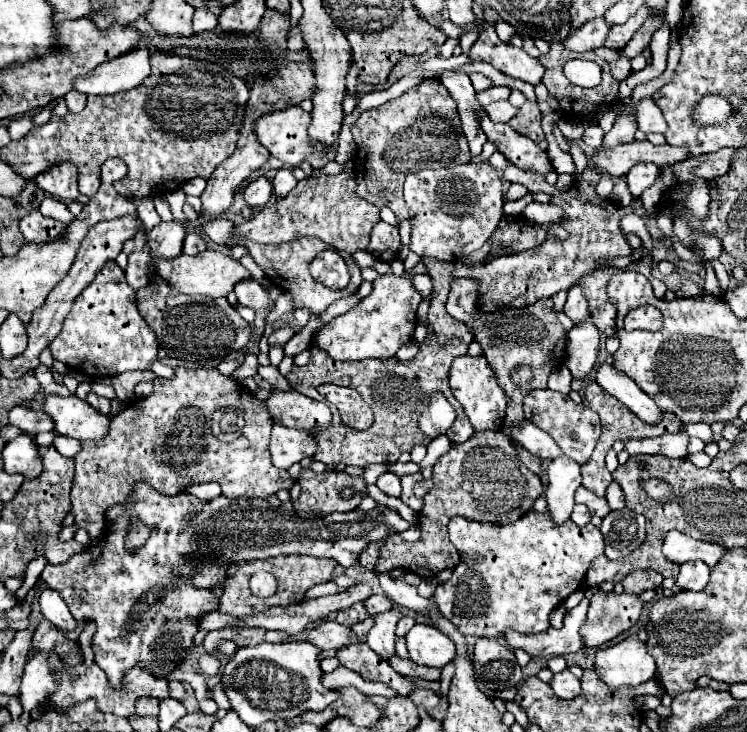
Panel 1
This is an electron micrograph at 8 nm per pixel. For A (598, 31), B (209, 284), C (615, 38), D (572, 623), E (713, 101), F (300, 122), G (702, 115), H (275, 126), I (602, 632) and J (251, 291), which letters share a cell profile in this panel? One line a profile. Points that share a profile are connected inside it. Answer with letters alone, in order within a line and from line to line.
A
B
C
D
E G
F H
I
J

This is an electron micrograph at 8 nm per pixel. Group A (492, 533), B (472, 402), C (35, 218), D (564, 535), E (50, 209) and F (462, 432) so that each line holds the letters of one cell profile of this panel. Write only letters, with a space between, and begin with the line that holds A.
A D
B
C
E
F

